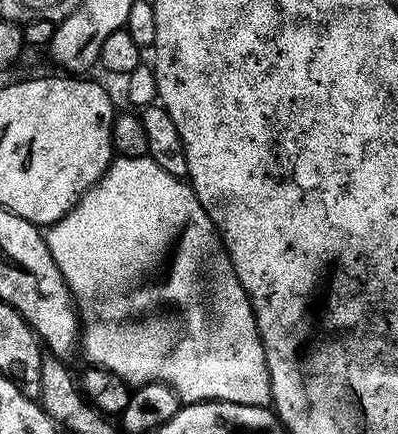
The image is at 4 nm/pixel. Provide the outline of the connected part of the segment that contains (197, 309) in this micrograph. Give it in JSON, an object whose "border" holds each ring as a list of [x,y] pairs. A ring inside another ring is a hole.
{"border":[[[113,157],[106,173],[100,177],[96,185],[84,193],[80,201],[76,203],[76,207],[66,216],[62,216],[62,220],[53,222],[47,227],[46,237],[50,256],[54,256],[54,264],[58,264],[72,293],[72,301],[76,303],[78,317],[82,323],[82,354],[84,350],[85,356],[89,358],[87,361],[91,365],[122,375],[125,382],[136,388],[146,386],[149,382],[160,382],[164,386],[169,386],[184,404],[237,402],[267,407],[271,403],[272,381],[268,375],[264,345],[260,343],[260,334],[256,331],[256,317],[252,313],[248,294],[242,288],[230,264],[230,256],[217,238],[210,216],[206,216],[198,196],[185,179],[170,176],[166,168],[158,168],[153,158]]]}

